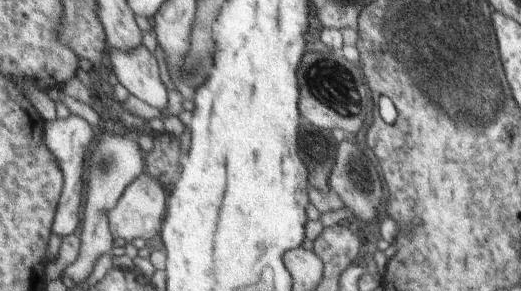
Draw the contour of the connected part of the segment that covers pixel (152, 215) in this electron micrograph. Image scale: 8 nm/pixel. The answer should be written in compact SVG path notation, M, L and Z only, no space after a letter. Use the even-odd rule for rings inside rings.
M145 172L134 178L124 188L116 205L107 213L107 224L113 239L121 238L130 242L134 238L141 238L147 242L153 238L158 233L160 220L162 220L162 214L164 214L164 212L160 212L160 206L162 206L164 198L166 198L164 186L160 185L154 178ZM156 224L158 224L158 228L156 228Z

